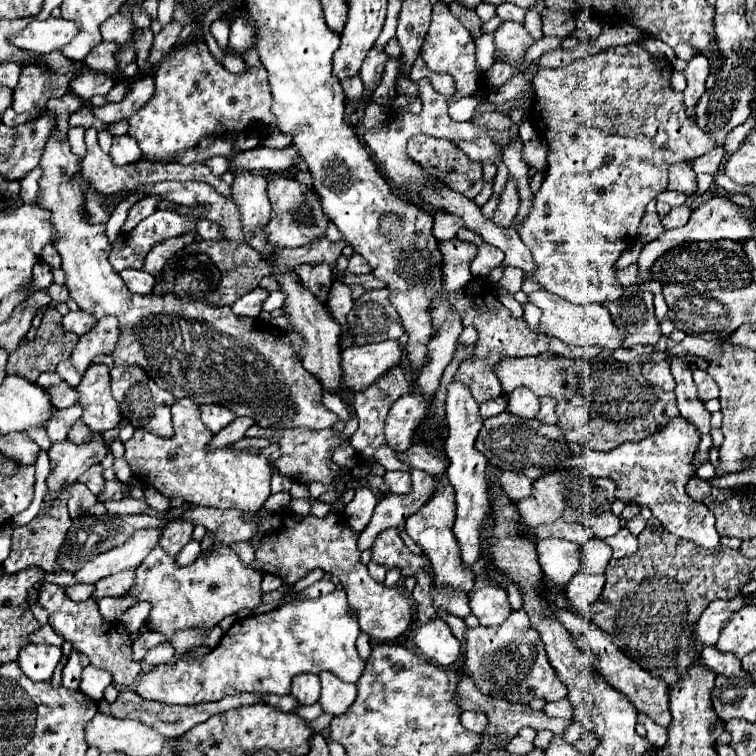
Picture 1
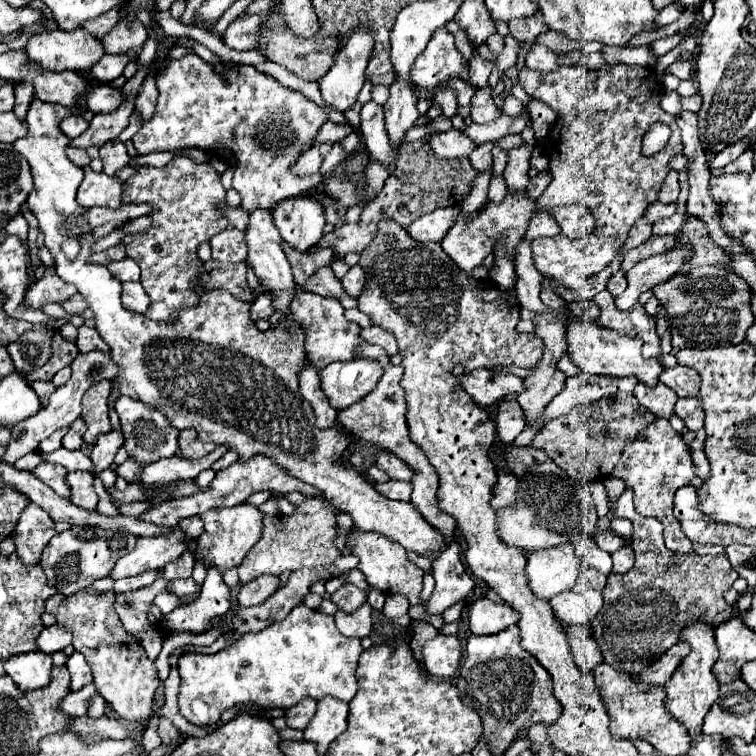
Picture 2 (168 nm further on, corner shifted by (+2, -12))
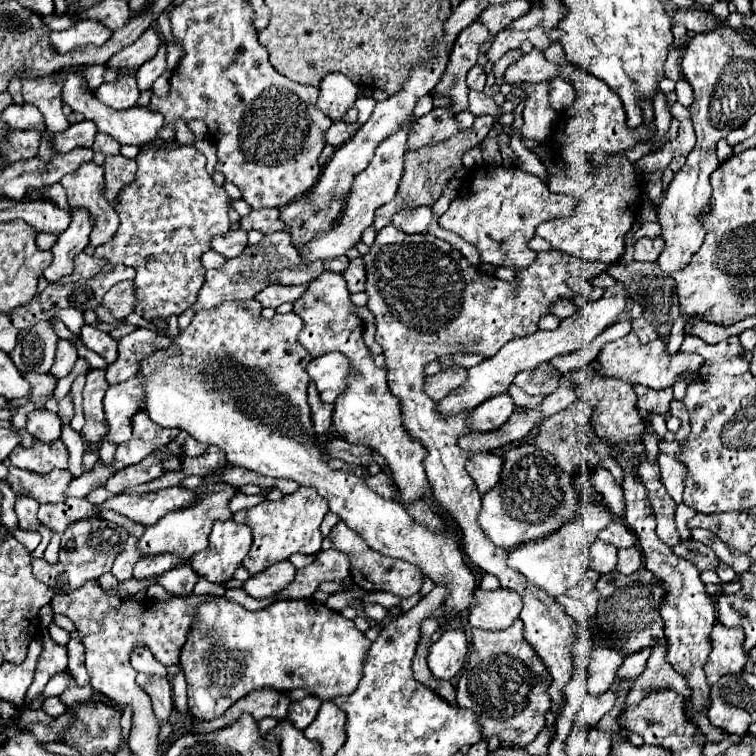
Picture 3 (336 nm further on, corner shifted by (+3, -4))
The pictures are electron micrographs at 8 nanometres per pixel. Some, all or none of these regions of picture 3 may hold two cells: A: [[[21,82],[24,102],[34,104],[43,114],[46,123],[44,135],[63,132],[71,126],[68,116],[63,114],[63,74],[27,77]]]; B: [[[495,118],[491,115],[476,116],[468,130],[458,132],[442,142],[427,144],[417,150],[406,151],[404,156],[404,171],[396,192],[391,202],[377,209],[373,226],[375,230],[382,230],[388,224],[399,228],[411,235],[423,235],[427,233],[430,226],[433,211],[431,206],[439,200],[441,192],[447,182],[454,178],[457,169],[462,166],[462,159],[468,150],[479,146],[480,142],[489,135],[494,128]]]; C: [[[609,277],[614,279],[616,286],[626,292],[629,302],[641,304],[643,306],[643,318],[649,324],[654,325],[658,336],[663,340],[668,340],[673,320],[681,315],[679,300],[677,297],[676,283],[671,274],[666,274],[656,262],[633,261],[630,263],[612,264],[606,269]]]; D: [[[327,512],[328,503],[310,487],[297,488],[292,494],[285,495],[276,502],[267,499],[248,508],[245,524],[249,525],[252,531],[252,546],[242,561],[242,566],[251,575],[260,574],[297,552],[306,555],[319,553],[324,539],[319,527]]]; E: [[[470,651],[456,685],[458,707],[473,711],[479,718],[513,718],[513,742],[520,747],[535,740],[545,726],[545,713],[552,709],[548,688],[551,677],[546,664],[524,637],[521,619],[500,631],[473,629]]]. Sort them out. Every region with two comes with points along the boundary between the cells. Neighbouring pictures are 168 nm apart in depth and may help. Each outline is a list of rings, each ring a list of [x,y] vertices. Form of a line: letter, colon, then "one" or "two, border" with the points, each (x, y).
A: one
B: two, border (430, 207), (428, 205), (419, 205), (413, 208), (401, 208), (390, 218), (391, 223)
C: one
D: one
E: one

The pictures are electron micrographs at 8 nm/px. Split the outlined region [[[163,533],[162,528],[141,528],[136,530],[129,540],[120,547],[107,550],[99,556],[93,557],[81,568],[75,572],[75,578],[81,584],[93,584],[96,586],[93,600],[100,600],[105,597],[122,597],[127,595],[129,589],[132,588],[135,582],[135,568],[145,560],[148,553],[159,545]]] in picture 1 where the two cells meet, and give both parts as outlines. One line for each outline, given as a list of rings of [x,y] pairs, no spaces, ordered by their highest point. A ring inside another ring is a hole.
[[[162,528],[136,530],[122,546],[93,557],[93,560],[87,562],[81,570],[75,572],[75,578],[78,583],[96,585],[100,579],[104,579],[106,576],[137,568],[148,553],[159,545],[161,533],[163,533]]]
[[[135,569],[124,570],[123,572],[111,574],[97,582],[93,600],[100,600],[105,597],[122,597],[127,595],[129,589],[135,582]]]

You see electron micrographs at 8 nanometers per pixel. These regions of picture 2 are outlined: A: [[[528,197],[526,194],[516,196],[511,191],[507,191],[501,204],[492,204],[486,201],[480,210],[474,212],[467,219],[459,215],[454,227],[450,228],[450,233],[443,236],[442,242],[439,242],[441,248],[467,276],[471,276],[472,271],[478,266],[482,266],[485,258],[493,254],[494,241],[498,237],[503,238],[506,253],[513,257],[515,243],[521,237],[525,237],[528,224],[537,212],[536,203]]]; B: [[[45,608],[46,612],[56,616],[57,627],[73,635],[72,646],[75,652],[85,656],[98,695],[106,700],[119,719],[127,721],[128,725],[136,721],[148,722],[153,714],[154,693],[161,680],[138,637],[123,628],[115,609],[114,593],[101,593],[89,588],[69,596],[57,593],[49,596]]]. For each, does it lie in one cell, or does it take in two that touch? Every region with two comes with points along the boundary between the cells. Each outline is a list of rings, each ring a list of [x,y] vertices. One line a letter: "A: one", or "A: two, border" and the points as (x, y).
A: one
B: one

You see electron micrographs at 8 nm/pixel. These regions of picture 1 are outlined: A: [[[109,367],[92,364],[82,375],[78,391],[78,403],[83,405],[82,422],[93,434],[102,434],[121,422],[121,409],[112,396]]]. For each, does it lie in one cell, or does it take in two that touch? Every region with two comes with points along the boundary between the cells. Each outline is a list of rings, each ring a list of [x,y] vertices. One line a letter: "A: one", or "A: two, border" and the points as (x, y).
A: one

